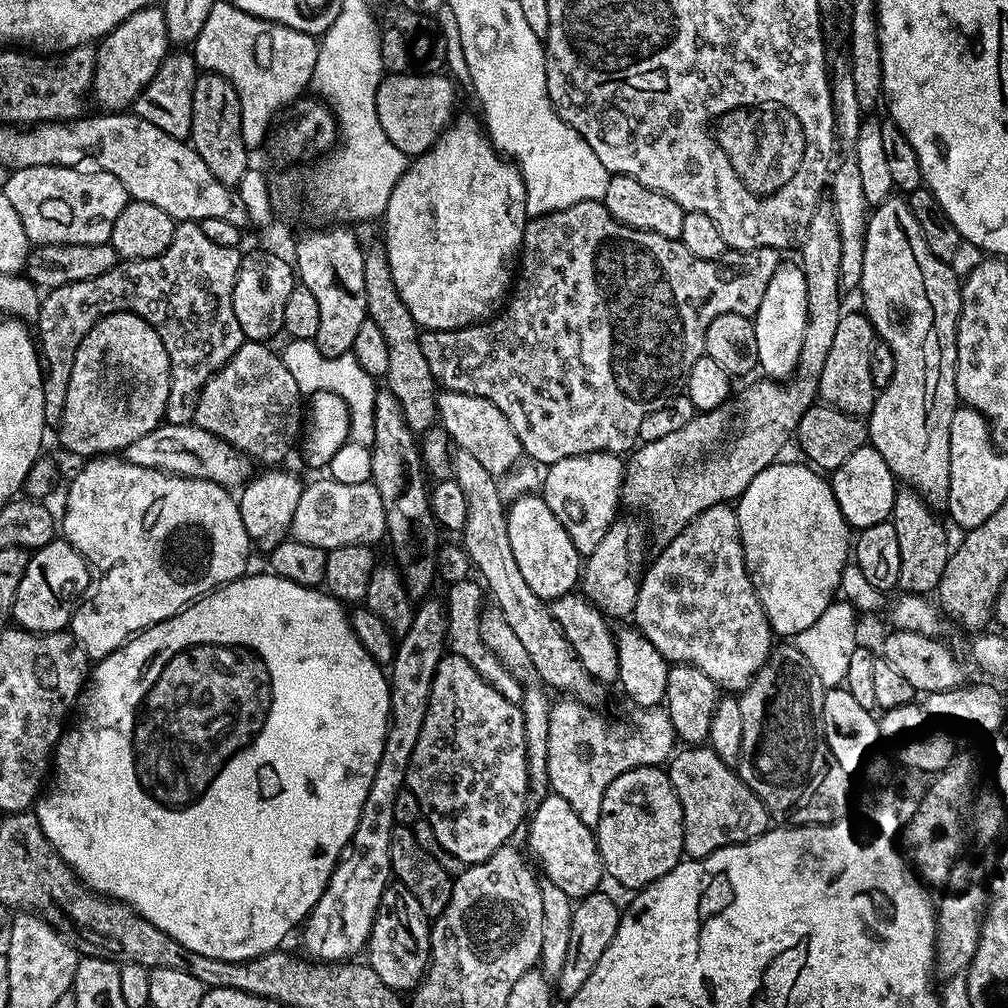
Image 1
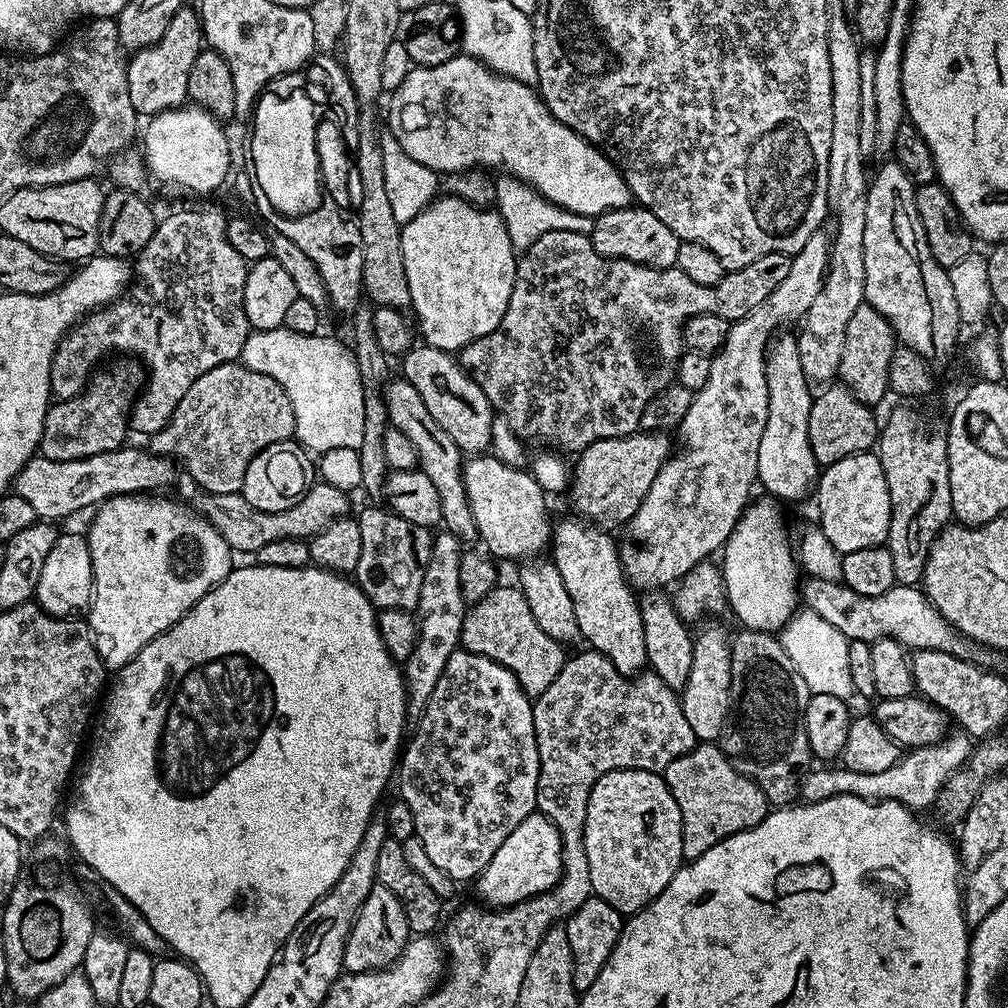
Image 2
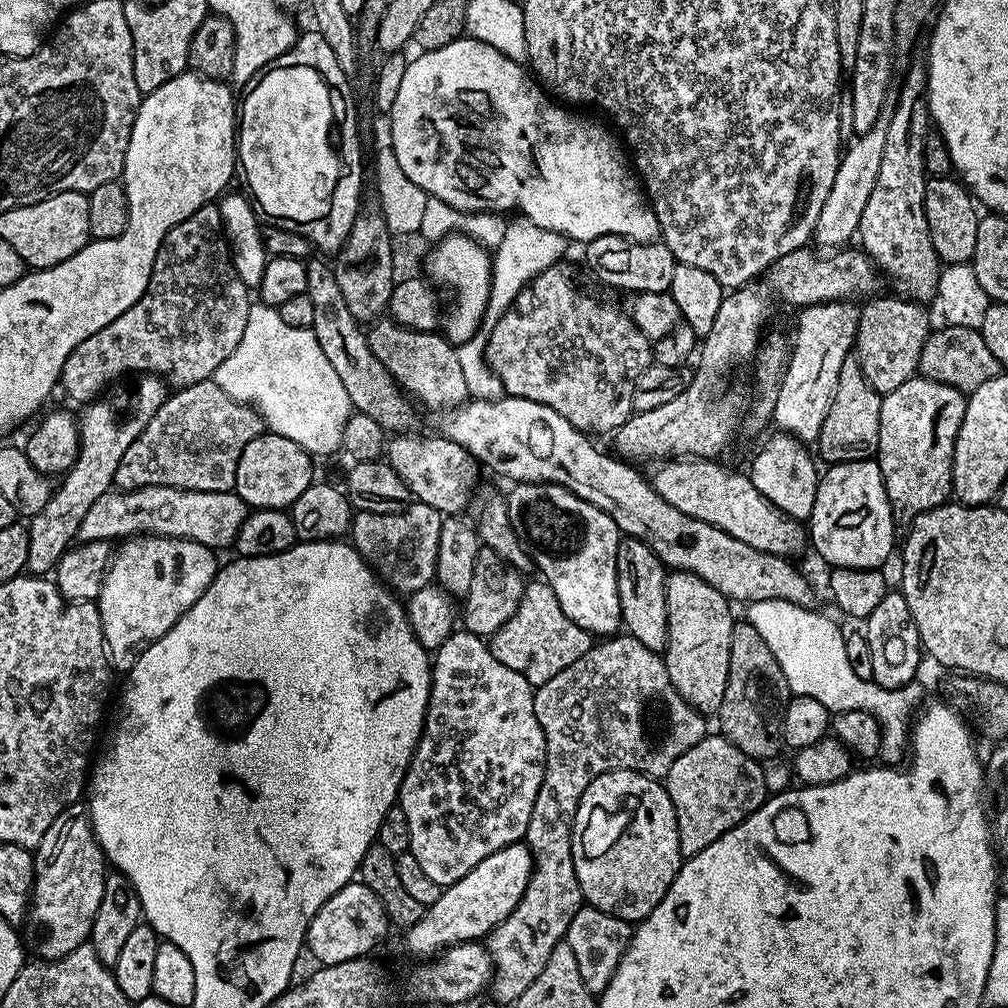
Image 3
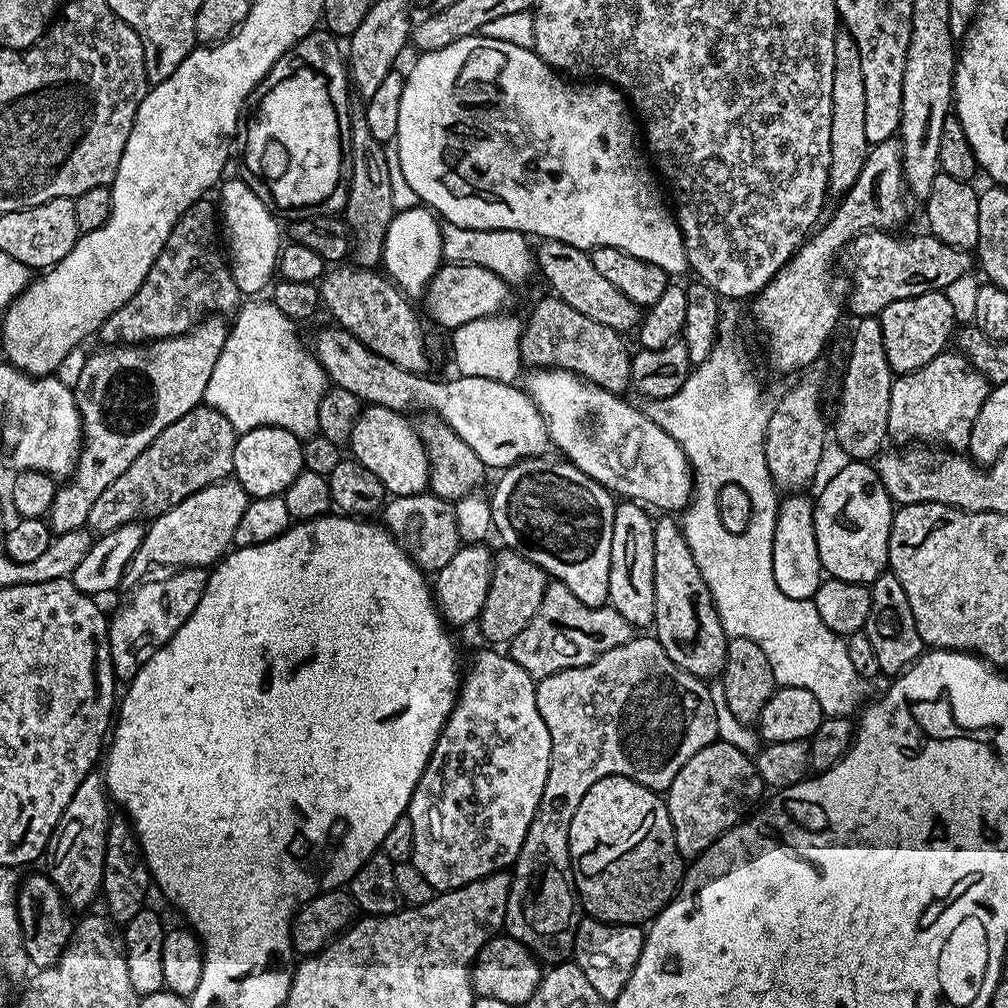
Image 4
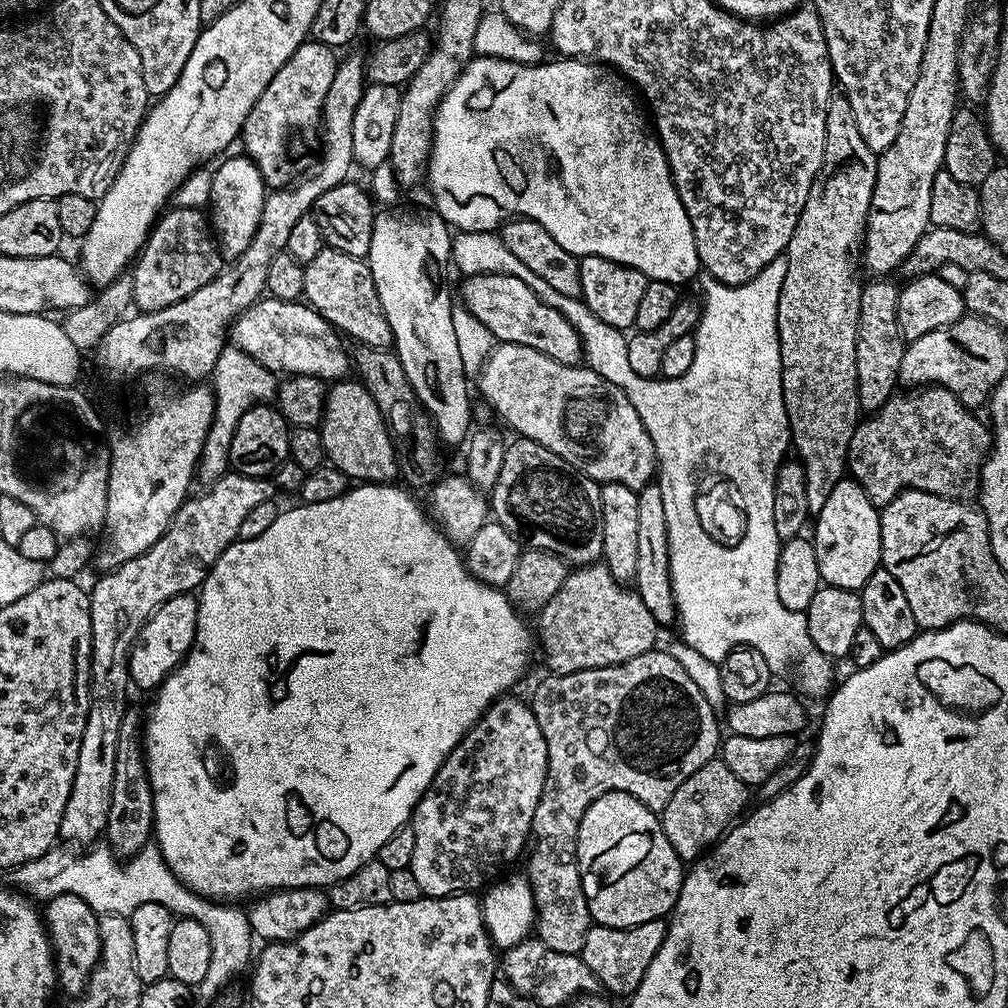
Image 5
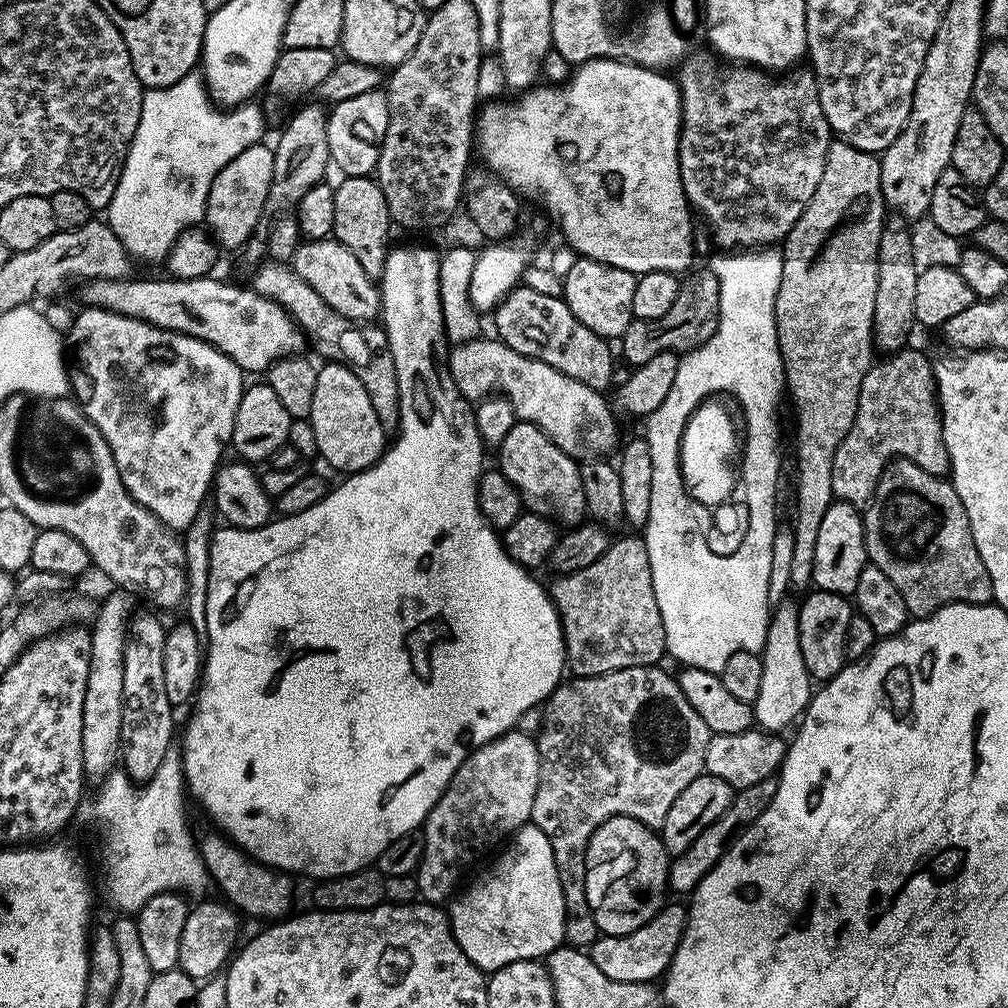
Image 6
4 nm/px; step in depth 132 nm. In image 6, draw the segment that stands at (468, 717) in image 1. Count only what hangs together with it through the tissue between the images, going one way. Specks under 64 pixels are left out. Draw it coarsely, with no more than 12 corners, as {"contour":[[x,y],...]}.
{"contour":[[533,737],[473,748],[424,820],[414,875],[447,901],[474,863],[531,821]]}

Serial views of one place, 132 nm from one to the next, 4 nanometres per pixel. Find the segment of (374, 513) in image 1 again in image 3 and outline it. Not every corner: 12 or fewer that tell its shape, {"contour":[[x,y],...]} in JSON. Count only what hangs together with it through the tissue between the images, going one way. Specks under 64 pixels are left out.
{"contour":[[110,490],[77,541],[178,537],[235,545],[249,507],[235,491]]}

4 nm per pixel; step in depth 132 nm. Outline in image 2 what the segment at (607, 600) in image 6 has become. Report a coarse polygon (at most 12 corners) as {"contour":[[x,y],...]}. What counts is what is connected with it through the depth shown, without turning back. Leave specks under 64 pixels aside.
{"contour":[[498,586],[465,611],[460,648],[506,666],[530,698],[558,678],[565,645],[524,593]]}

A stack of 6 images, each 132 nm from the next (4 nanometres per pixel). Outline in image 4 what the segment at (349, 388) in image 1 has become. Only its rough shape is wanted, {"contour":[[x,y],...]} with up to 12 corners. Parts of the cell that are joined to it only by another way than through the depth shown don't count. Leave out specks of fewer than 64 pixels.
{"contour":[[245,299],[203,403],[238,434],[317,435],[330,381],[297,325]]}

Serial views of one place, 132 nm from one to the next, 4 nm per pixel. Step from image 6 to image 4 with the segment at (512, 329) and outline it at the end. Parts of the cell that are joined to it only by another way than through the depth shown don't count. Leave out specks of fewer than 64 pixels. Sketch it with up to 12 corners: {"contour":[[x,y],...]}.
{"contour":[[444,262],[422,303],[451,330],[503,313],[510,286],[486,266]]}

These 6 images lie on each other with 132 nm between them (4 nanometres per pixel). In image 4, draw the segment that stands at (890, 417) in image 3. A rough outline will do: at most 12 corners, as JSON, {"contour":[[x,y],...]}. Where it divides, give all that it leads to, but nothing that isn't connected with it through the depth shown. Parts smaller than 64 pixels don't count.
{"contour":[[942,351],[893,379],[888,435],[967,449],[988,379]]}

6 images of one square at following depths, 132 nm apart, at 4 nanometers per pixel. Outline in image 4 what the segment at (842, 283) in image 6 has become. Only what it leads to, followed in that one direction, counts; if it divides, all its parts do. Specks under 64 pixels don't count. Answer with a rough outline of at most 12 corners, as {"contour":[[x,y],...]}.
{"contour":[[849,32],[834,38],[828,191],[868,157],[866,82]]}

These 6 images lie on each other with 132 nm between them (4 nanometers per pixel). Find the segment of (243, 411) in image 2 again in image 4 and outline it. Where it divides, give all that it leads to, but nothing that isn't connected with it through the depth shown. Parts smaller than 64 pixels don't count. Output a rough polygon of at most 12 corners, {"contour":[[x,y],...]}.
{"contour":[[201,404],[106,487],[101,536],[233,475],[238,433]]}

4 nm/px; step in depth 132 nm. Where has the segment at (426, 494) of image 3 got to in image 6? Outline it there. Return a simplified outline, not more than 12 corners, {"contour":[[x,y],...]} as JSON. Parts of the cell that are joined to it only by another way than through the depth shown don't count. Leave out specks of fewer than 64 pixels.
{"contour":[[346,365],[317,371],[307,420],[340,474],[384,454],[386,429]]}

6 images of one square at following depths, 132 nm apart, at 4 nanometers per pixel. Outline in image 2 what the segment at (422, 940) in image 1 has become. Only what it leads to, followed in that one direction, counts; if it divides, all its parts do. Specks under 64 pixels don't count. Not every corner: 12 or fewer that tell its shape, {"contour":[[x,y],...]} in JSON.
{"contour":[[377,883],[346,938],[348,972],[399,960],[410,939],[402,902]]}

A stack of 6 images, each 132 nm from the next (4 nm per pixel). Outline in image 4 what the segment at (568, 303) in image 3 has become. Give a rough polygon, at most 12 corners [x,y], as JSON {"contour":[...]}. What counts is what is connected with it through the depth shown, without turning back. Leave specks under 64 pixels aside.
{"contour":[[546,294],[523,321],[529,369],[567,368],[624,394],[621,333]]}

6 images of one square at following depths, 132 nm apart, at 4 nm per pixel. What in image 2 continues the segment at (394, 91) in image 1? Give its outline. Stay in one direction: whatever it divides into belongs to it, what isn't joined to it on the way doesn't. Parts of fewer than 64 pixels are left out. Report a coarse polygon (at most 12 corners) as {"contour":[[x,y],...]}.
{"contour":[[413,67],[387,127],[437,174],[481,166],[589,218],[624,173],[533,85]]}

